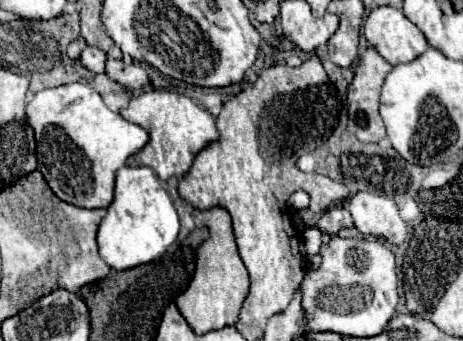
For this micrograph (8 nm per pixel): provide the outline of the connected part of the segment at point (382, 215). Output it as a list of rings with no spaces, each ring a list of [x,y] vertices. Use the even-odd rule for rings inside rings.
[[[358,192],[348,198],[344,206],[350,210],[354,226],[364,236],[384,238],[394,246],[400,246],[408,239],[408,226],[400,218],[400,210],[392,198],[372,192]]]

